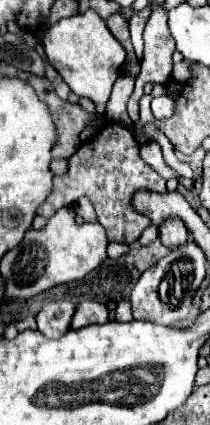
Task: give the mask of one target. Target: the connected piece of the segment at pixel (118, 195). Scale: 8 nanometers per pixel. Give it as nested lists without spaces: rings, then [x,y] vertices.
[[[106,121],[96,131],[96,135],[84,141],[78,147],[78,151],[68,159],[68,171],[64,175],[54,177],[54,189],[50,197],[38,207],[38,215],[48,219],[58,209],[72,205],[80,197],[88,197],[96,209],[100,225],[106,229],[108,241],[132,245],[138,241],[140,233],[152,223],[148,217],[140,215],[132,207],[130,197],[134,197],[136,191],[164,193],[168,189],[166,189],[166,181],[140,159],[138,141],[134,133],[116,121]]]

